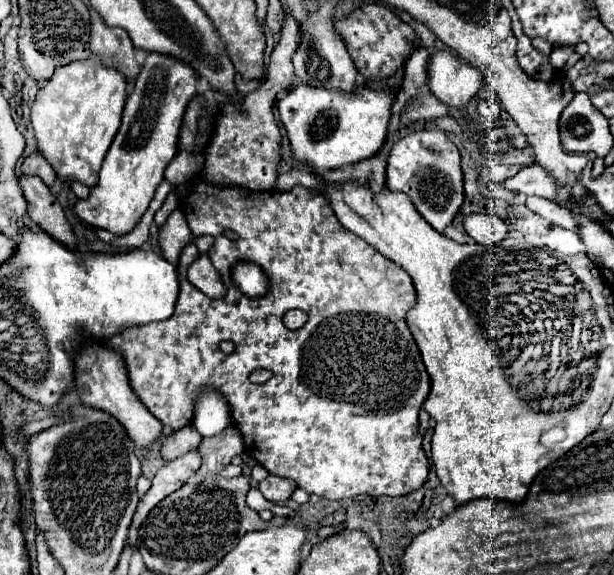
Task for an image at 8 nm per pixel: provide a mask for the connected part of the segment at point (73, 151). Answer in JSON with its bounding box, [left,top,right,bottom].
[30,54,126,188]

